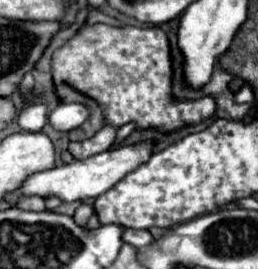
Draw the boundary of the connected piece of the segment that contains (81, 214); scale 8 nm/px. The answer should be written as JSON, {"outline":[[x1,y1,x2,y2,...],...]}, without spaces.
{"outline":[[81,203,81,205,75,209,75,215,73,215,73,219,75,219,75,223,77,223,77,225,85,227,91,215,93,215,93,209,91,209,91,205,87,205,87,203]]}

